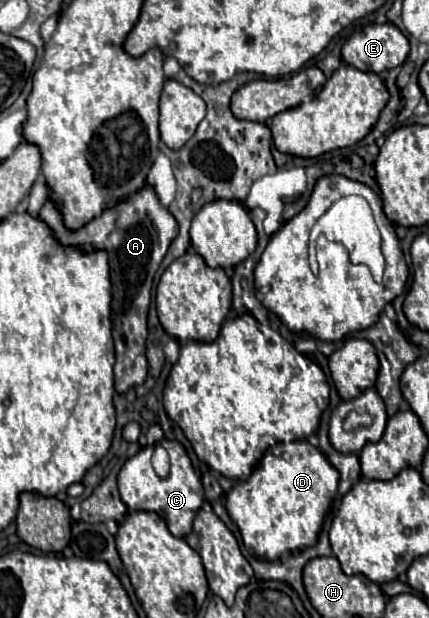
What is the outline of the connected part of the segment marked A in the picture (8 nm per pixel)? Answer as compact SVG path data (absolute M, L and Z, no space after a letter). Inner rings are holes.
M148 185L144 189L140 189L140 193L136 193L136 197L130 197L128 201L122 201L116 205L116 209L106 209L102 213L102 217L96 217L94 221L90 221L86 227L82 227L80 231L68 231L64 227L64 221L60 217L60 211L54 207L52 201L46 201L42 211L40 211L40 219L48 225L48 229L52 231L52 235L56 237L56 241L60 245L68 245L68 247L78 247L84 253L94 253L94 251L106 251L108 253L108 261L110 261L110 279L112 279L112 303L110 303L110 319L112 319L112 337L114 337L114 351L116 351L116 363L114 363L114 389L118 393L126 393L130 387L142 385L146 375L148 375L148 361L146 361L146 315L152 300L152 279L154 273L162 261L162 257L168 251L168 245L172 243L172 239L176 237L176 219L168 213L168 209L164 209L164 205L160 205L160 201L156 201L156 197L152 197L152 189L148 189Z

